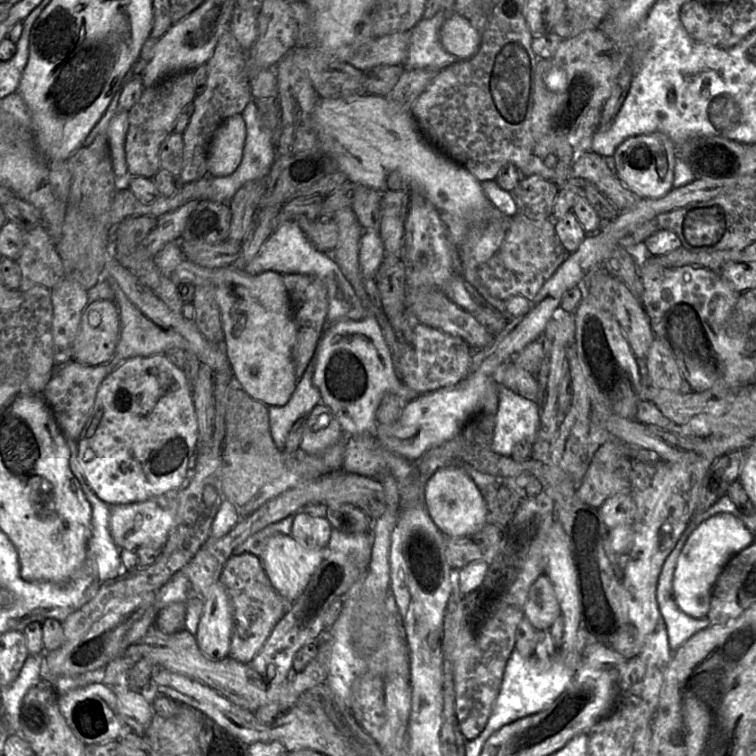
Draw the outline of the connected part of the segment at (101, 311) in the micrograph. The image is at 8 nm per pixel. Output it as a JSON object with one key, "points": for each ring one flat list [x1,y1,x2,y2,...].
{"points":[[109,300,90,302,83,311,73,344,72,361,103,365,115,353,120,334,118,306]]}

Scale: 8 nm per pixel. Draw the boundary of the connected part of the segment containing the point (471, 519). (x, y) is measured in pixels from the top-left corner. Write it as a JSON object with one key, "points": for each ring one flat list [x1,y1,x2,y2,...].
{"points":[[459,466,439,469,425,487,425,506,439,530,446,537,471,536,489,519,487,505,473,479]]}

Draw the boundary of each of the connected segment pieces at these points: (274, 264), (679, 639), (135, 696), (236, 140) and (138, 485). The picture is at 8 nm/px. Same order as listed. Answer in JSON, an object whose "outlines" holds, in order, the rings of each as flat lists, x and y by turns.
{"outlines":[[[295,220,281,222,263,243,253,259,245,266,244,270,251,275,257,275,265,271,274,271,281,274,307,274,315,276,323,282,327,290,327,325,340,319,359,321,366,316,366,309,363,307,353,286,342,273,339,265,332,257,313,246]],[[722,495,709,509,694,514,690,518,686,530,678,540,673,551,665,560,660,571,656,587,656,599,666,627,668,643,672,652,680,647,692,635,711,626,707,616,701,619,696,619,683,613,678,608,673,597,672,580,677,560,688,537,695,528,695,525,690,524,697,516,702,515,713,508,733,508,730,503,734,503,731,497]],[[110,687,117,696,117,711,134,730,140,734,156,715,153,702,131,687]],[[241,114,226,119,216,130,208,153,207,172,213,177,225,177,239,166,246,139,246,125]],[[165,354,151,356,137,356,122,362,109,373,99,385,95,402,89,418,76,441,78,448,78,464,87,483,94,493,110,506,118,504,131,504,146,501,160,496,168,491,180,488,189,476,189,461,195,454,198,442,198,421,192,398,191,386,183,369,175,366]]]}

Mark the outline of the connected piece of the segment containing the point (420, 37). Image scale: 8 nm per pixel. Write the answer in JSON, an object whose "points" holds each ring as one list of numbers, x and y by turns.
{"points":[[438,11,431,19,422,18,410,30,408,54,402,66,441,71,460,61,447,53,440,43,439,30,446,15,447,12]]}

